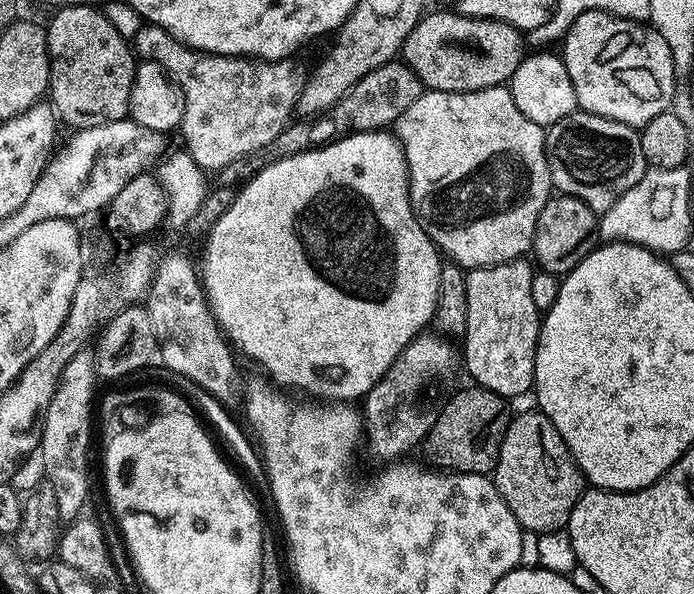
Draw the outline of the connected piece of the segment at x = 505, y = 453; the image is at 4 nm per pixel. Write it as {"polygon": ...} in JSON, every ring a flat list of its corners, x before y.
{"polygon":[[531,411,515,413,509,419,496,459,494,483,525,532,558,532,567,529,570,514,586,491,586,481,554,422,544,412]]}

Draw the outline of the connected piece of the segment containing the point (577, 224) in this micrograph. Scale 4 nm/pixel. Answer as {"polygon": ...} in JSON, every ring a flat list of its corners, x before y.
{"polygon":[[553,195,542,206,542,214,538,214,538,222,534,226,531,255,536,256,535,263,545,272,566,274,582,258,591,254,598,244,598,213,590,210,586,202,573,196]]}

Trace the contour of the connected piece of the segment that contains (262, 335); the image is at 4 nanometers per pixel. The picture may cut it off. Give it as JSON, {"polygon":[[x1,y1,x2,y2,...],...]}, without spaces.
{"polygon":[[381,130,378,132,353,132,351,136,343,136,341,140,334,140,331,144,323,146,314,146,308,152,302,154,294,154,294,158,282,158,278,162,274,162,270,166,266,166,251,180,247,181,237,191,234,202,230,206,230,210,226,210,226,214,222,214,222,218,218,218,218,222,207,233,208,246,204,250,204,268,202,264,202,283,208,298,209,305,213,316,216,317,217,324,220,325,225,337,233,345,238,344,246,353,262,362,263,366,272,374,273,381,280,381,298,388,302,388,306,392,314,392,315,397,323,398,328,402,356,402,356,399,367,397,367,394,375,384,386,374,386,370,390,370,392,363,398,358,398,354,402,354,402,350,406,350,406,346,411,340,416,339,425,331,424,328,433,323,436,315,436,303,438,302,438,278,440,277,440,269,442,267,442,256,436,247,436,243,429,238,426,230,422,230,422,226,418,222,418,218,414,214,412,204,408,201,408,164,404,160,404,150,400,146,399,140,391,131]]}

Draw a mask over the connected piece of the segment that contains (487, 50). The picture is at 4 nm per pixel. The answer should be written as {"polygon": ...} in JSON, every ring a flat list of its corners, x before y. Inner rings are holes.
{"polygon":[[456,10,431,12,421,16,402,49,403,63,409,64,418,74,425,89,433,92,477,92,498,88,511,81,514,70,518,70,526,55,526,36,521,29,498,20,475,20,473,16,461,16]]}

